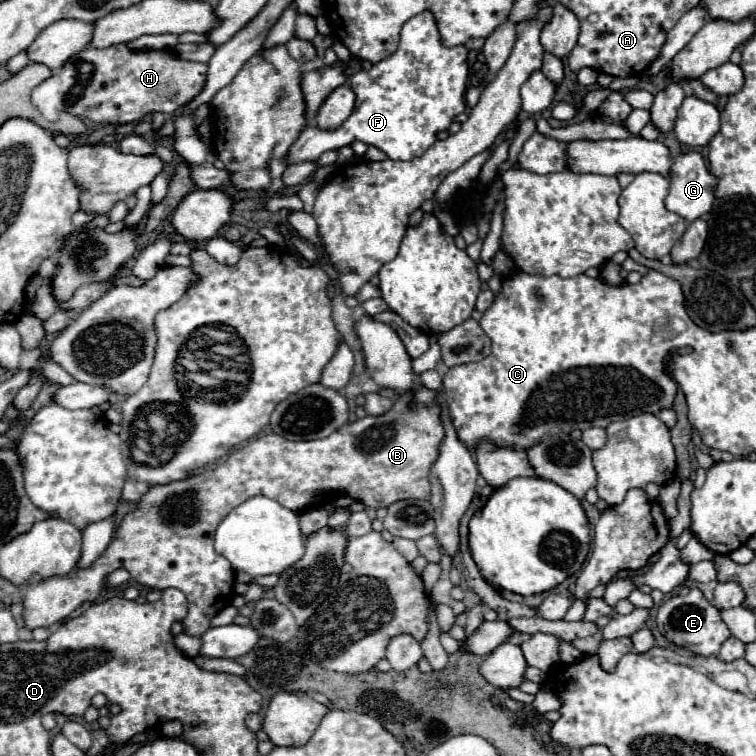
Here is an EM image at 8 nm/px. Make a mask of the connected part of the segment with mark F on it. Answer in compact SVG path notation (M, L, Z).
M430 12L414 16L402 26L400 46L390 58L348 78L348 84L356 94L356 106L344 124L328 132L314 124L306 126L290 146L286 162L318 162L326 150L338 150L354 140L380 148L390 160L410 160L420 156L436 142L436 134L446 130L456 114L464 112L468 80L466 56L466 46L446 48L440 44L434 16Z

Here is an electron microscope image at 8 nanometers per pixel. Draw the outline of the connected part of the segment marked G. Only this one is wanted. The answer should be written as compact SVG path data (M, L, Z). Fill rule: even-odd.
M684 152L672 158L672 168L670 168L670 192L666 196L666 208L670 212L680 214L686 222L692 222L706 212L710 212L712 202L714 202L714 192L718 186L718 178L708 170L706 160L700 152Z

